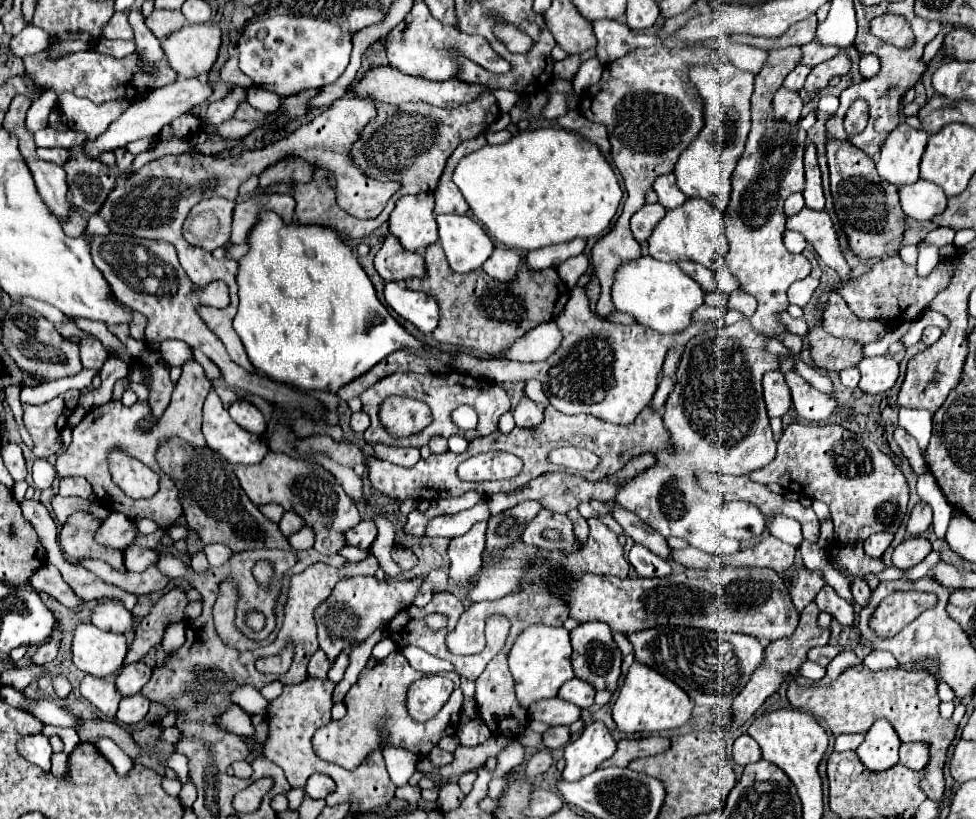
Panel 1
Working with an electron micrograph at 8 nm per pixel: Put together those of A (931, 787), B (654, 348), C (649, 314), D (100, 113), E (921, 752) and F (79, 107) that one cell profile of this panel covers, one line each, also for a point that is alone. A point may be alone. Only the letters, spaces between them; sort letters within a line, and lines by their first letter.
A
B
C
D F
E

